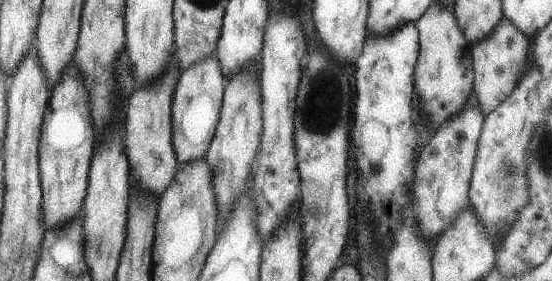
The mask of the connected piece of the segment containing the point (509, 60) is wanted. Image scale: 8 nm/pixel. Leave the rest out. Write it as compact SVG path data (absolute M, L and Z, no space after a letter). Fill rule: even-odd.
M503 16L485 39L471 44L470 52L473 70L472 96L470 99L477 102L479 110L485 117L509 95L509 92L512 92L523 75L527 66L529 42L527 36L514 28L514 25Z

